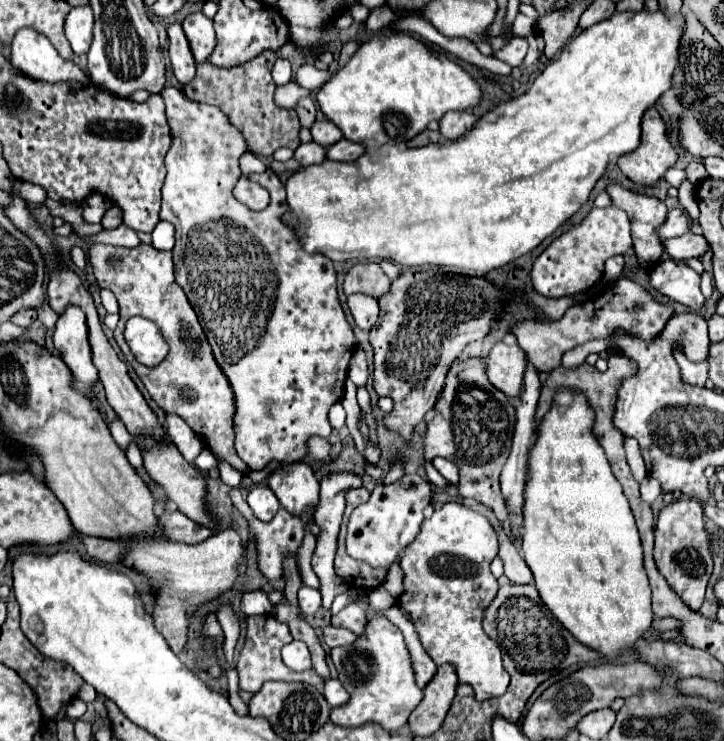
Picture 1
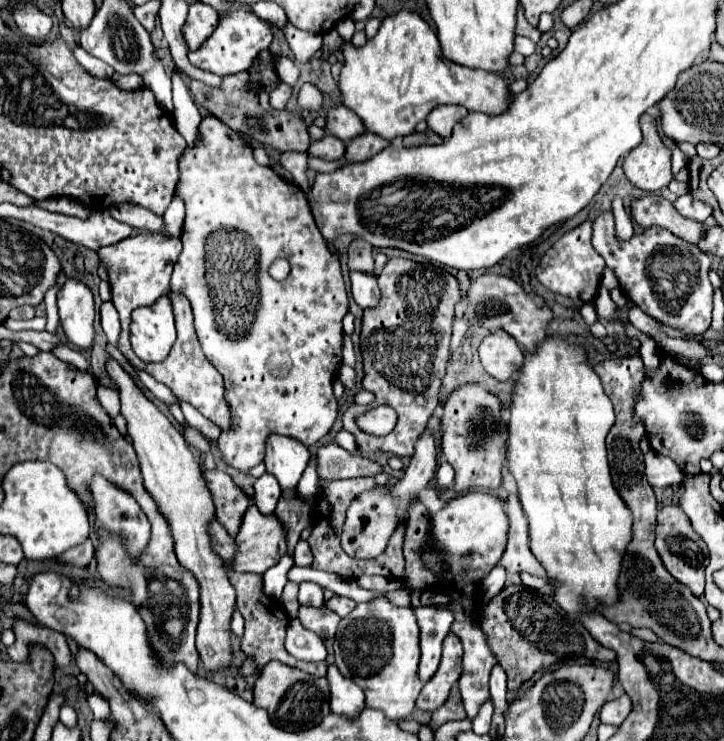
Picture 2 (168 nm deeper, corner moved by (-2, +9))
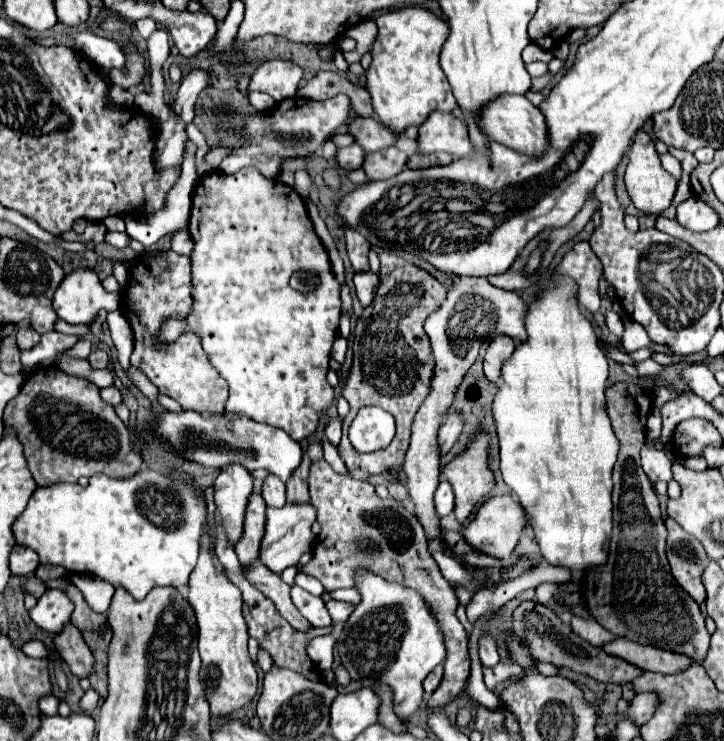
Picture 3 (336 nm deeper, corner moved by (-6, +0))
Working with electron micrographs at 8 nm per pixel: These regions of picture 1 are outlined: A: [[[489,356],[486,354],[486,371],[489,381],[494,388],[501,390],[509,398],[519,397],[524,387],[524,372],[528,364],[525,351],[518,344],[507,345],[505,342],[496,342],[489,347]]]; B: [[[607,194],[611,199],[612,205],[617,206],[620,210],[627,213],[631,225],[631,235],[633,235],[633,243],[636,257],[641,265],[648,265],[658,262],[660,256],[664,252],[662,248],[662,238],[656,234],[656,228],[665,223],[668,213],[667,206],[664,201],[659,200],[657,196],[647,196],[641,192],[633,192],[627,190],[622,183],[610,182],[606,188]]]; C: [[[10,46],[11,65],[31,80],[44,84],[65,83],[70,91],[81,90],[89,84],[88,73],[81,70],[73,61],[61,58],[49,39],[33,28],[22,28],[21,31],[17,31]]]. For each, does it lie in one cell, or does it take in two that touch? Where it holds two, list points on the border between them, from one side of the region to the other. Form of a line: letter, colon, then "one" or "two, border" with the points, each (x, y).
A: one
B: one
C: one

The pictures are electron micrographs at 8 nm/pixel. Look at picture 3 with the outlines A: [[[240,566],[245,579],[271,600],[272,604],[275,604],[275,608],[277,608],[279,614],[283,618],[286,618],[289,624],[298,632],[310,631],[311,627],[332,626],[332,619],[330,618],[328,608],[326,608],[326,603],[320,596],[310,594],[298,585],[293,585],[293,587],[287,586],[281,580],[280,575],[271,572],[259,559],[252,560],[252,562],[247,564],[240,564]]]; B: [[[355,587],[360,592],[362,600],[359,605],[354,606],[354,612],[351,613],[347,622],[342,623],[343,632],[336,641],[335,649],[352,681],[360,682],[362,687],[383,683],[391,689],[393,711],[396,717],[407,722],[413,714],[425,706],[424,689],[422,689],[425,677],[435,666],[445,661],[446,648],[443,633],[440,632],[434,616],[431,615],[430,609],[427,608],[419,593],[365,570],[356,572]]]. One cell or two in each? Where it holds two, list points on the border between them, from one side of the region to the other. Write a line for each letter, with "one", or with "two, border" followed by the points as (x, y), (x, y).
A: two, border (290, 587), (289, 594), (292, 603), (312, 626)
B: one

